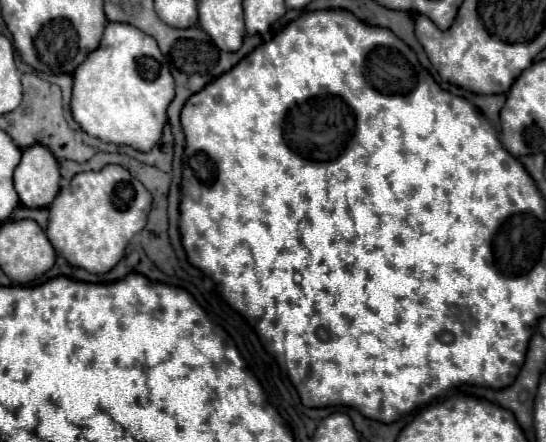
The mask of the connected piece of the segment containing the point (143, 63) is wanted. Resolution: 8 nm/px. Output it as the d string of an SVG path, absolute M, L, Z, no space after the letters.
M109 23L105 27L99 47L91 51L89 59L85 59L85 63L81 63L81 67L77 67L73 73L71 113L73 119L81 125L81 129L91 137L97 137L105 143L121 143L131 145L139 151L149 151L161 139L161 131L167 121L165 109L171 103L173 95L173 77L165 55L159 51L157 41L133 25Z

